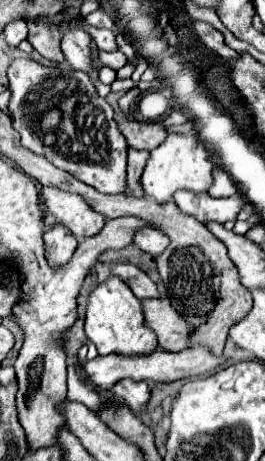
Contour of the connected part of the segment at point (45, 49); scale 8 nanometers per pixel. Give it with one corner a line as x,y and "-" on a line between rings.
28,23
28,29
30,29
28,41
42,57
56,61
56,63
64,59
60,51
60,31
58,29
52,29
52,25
36,25
36,23

